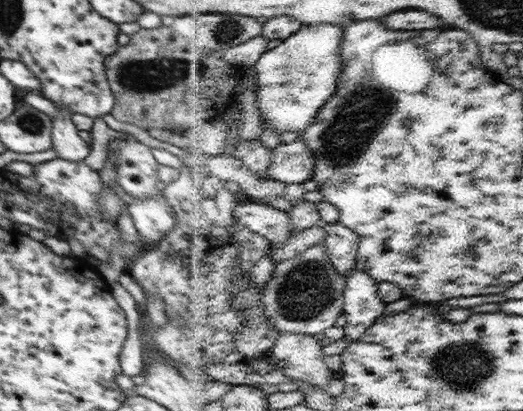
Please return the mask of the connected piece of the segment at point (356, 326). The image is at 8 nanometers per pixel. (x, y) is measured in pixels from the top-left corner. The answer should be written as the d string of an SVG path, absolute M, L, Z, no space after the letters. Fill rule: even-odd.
M358 267L350 272L347 280L349 285L345 293L345 314L348 318L348 323L345 327L345 336L351 344L362 339L381 317L384 316L388 305L384 301L384 297L380 295L380 282L374 276L370 275L370 273Z

